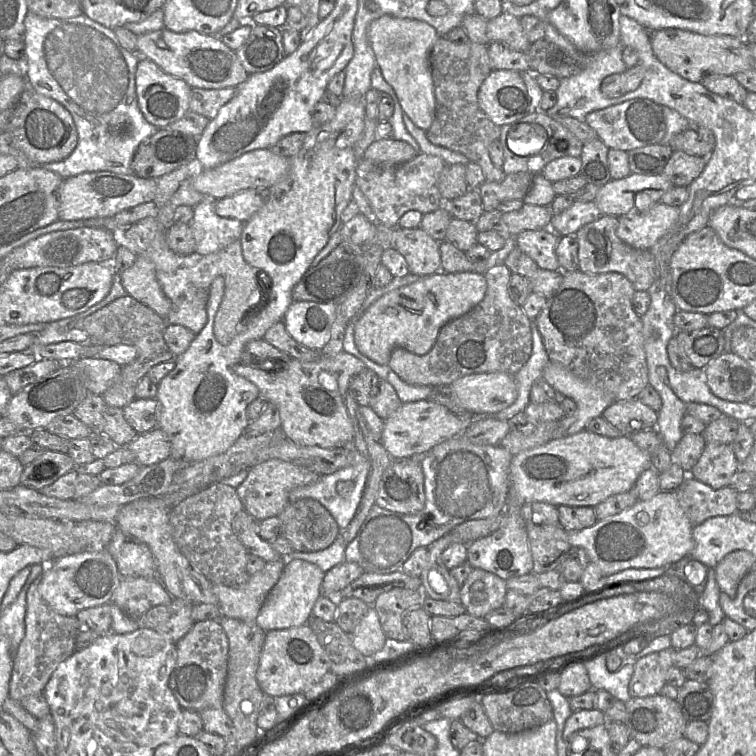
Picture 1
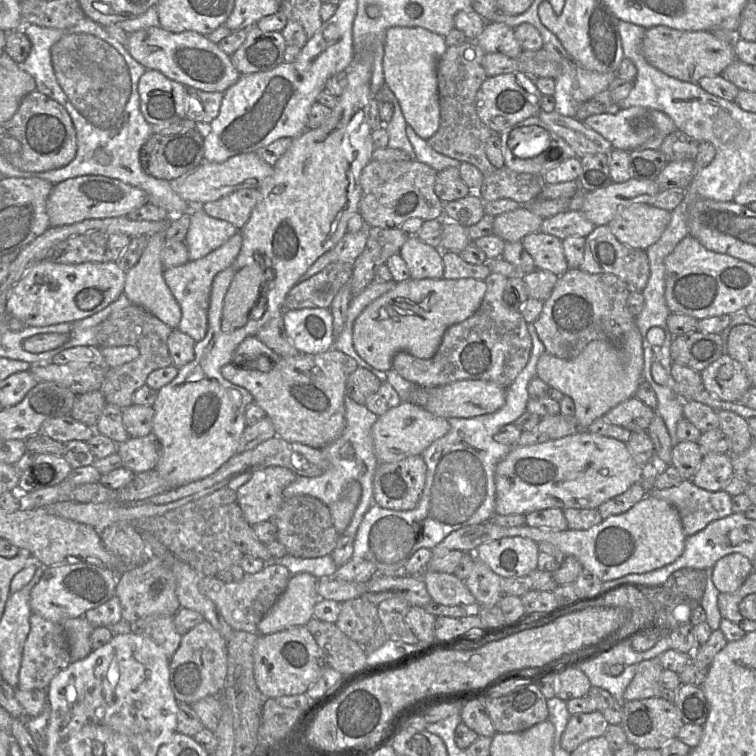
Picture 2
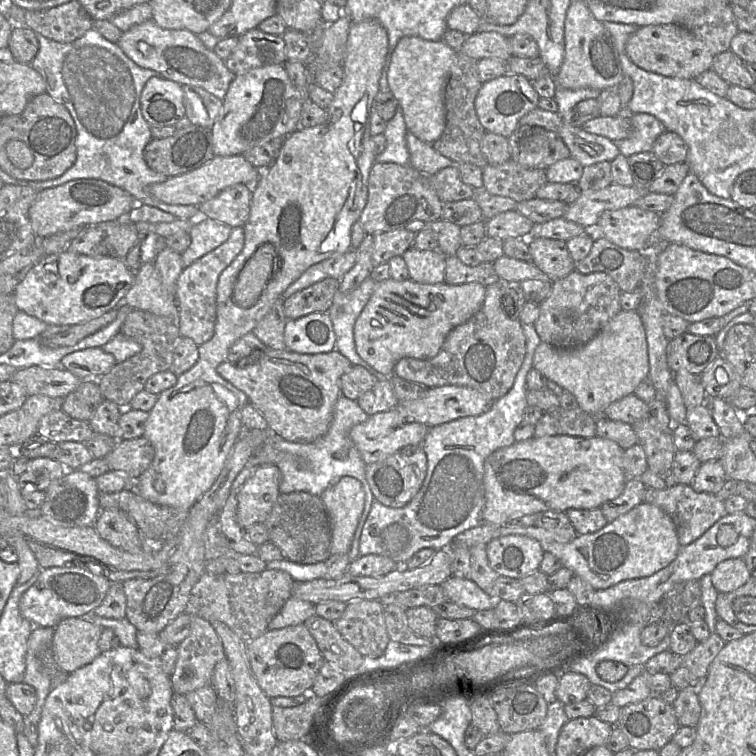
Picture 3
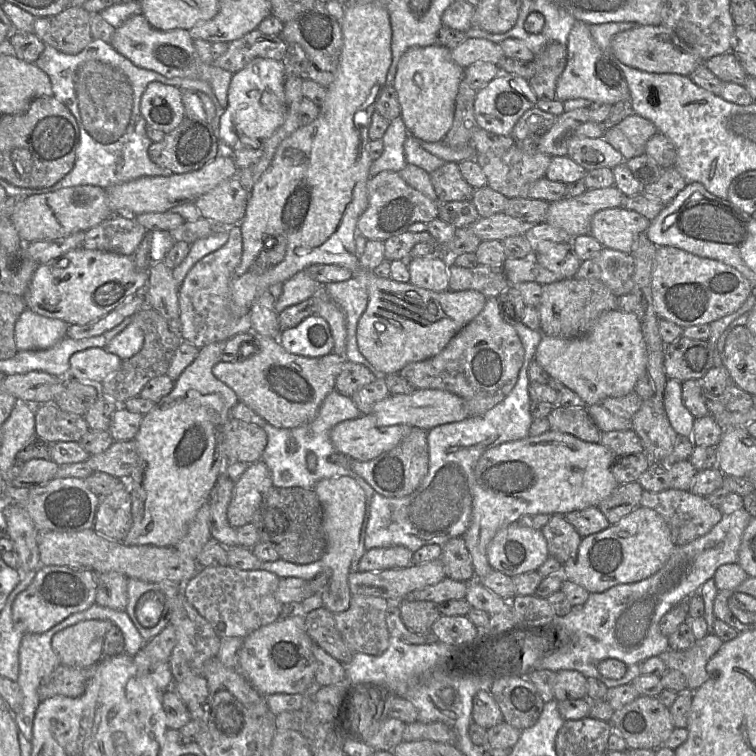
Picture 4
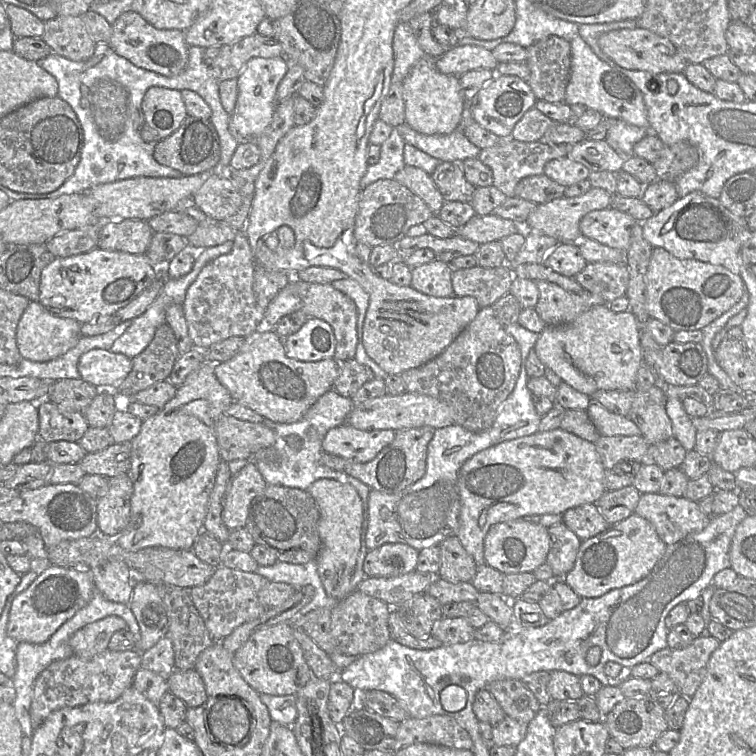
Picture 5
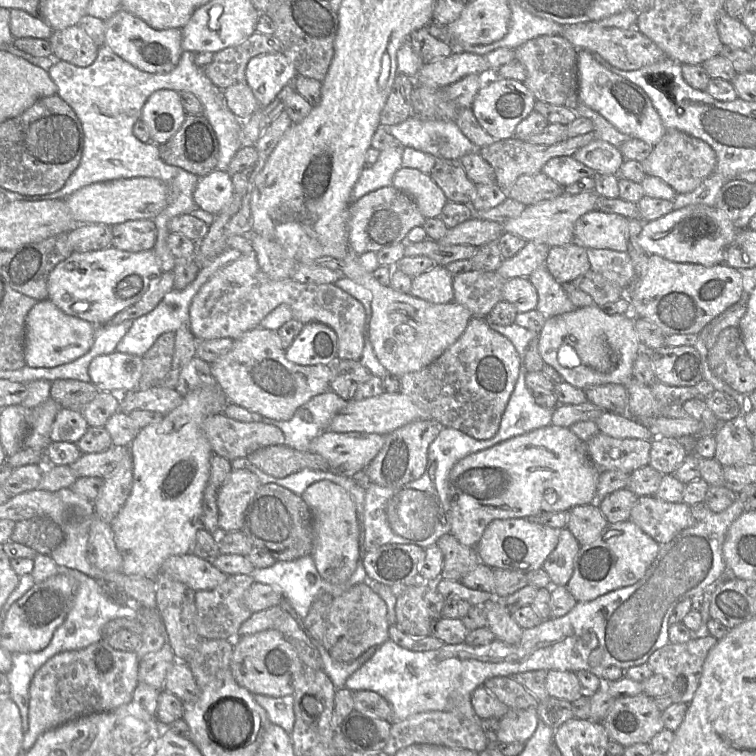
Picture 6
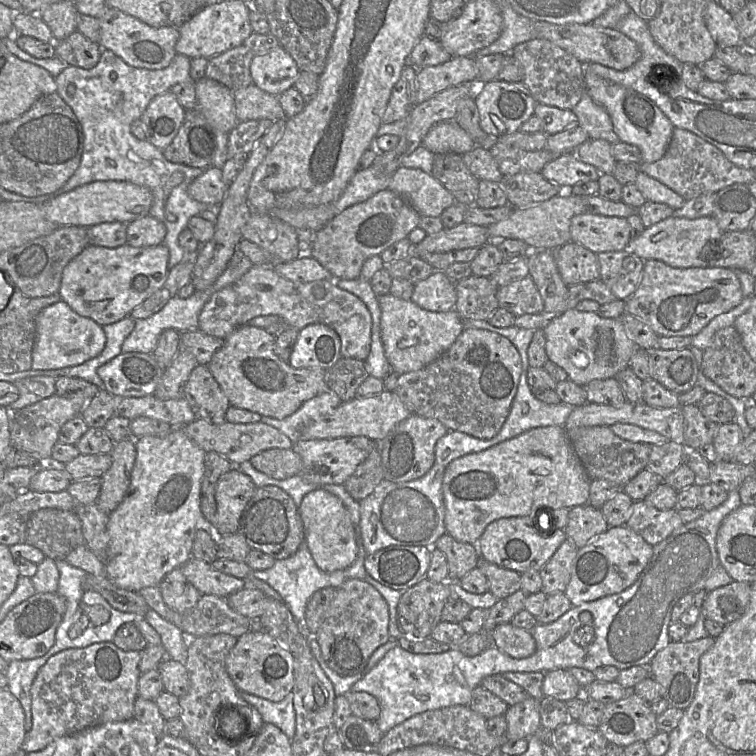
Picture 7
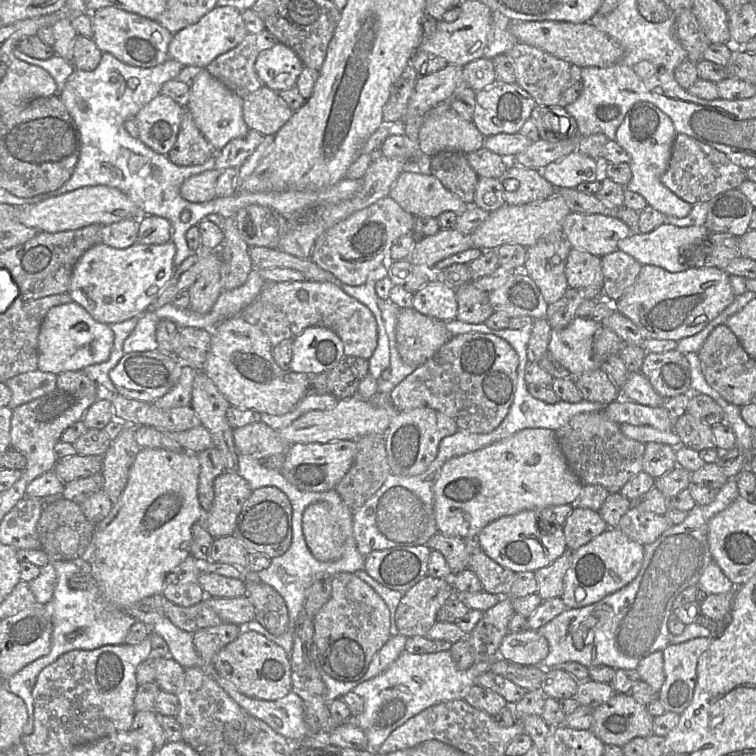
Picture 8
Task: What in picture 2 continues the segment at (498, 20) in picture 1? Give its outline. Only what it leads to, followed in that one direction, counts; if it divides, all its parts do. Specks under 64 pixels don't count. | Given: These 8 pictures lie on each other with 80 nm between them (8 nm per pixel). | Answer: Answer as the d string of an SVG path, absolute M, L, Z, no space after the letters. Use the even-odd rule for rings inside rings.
M497 21L486 22L486 26L484 27L482 33L477 37L477 39L468 41L475 41L484 50L485 53L502 53L510 58L517 58L523 51L520 43L515 38L514 29L509 27L503 22L497 22Z

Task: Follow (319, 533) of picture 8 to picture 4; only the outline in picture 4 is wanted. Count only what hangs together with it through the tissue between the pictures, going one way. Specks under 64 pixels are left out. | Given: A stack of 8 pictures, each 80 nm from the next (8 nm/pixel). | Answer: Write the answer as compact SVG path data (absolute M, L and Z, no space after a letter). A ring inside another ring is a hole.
M348 476L321 480L313 490L323 508L323 527L327 540L326 551L320 559L322 572L328 577L328 583L322 589L323 607L335 614L347 610L350 604L352 594L348 576L353 555L359 544L366 498L363 489Z

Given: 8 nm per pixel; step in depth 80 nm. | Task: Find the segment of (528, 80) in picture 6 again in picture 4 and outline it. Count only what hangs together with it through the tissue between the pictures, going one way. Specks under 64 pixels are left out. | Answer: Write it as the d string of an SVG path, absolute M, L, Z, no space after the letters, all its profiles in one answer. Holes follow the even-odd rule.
M551 42L533 61L535 74L528 81L538 100L556 99L556 84L567 63L567 45Z

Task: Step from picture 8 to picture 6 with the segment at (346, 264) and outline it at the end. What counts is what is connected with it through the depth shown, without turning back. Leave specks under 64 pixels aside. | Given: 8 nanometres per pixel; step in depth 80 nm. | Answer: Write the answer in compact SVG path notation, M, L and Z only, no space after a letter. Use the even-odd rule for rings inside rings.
M393 186L383 187L350 205L349 243L358 256L365 252L378 252L385 247L406 242L410 230L422 227L425 219L411 196Z

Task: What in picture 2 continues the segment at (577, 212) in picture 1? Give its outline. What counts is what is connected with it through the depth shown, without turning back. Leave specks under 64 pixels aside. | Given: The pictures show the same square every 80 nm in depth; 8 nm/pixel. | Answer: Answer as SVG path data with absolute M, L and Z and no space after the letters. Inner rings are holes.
M567 210L544 219L540 231L563 240L570 236L586 237L594 227L581 210Z

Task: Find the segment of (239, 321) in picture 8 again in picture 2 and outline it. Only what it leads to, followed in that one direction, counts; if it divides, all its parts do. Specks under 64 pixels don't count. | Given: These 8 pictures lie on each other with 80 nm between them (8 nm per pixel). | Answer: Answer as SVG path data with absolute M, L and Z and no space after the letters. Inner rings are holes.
M332 348L329 351L318 354L299 354L293 357L279 357L275 360L265 360L266 355L257 362L263 361L266 367L271 364L268 372L256 370L249 365L234 365L228 363L221 368L222 376L229 382L246 389L253 397L253 402L262 408L266 416L271 420L276 436L287 442L299 443L312 448L323 448L335 441L344 431L346 380L348 376L359 368L357 362L343 352Z

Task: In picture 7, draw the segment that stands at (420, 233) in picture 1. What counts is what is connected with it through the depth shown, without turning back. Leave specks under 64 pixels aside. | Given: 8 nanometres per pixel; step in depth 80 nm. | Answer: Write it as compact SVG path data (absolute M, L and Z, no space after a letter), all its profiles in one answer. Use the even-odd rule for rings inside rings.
M435 270L414 285L412 302L432 312L447 312L456 305L455 283L443 271Z

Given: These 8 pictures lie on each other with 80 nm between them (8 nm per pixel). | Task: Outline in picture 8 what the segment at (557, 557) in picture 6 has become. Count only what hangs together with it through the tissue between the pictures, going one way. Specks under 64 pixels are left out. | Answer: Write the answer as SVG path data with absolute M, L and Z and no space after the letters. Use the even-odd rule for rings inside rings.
M573 550L565 552L550 565L535 571L537 594L540 598L548 600L561 597L564 589L565 575L572 561Z

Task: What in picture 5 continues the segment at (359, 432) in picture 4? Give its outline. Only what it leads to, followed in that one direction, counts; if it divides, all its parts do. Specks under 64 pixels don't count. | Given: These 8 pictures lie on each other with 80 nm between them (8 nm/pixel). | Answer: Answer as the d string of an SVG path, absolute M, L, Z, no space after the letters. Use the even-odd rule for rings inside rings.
M344 423L327 432L322 448L327 454L356 463L367 463L389 446L395 435L393 430L364 431Z

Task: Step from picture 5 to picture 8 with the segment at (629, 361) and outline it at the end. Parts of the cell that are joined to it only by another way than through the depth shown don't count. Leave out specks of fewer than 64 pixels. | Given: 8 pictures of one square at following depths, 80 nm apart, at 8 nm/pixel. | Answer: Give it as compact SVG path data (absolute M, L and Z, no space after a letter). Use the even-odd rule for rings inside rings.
M576 316L566 327L551 330L548 351L571 373L572 377L600 369L610 355L619 355L623 345L621 338L602 323L589 317Z

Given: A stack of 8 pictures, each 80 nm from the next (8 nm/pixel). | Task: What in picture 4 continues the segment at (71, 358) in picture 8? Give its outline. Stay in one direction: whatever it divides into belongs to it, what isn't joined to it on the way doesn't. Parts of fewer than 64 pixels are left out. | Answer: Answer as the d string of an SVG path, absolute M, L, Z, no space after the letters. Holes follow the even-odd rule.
M26 308L15 323L15 344L18 351L45 350L66 337L69 324L48 318Z

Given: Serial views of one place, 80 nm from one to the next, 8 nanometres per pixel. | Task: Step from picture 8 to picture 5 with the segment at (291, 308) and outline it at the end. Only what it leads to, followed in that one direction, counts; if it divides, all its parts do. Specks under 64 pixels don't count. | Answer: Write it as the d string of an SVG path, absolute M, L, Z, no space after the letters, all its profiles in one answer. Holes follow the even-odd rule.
M237 232L232 243L229 253L218 256L201 269L195 281L188 287L182 304L188 335L193 346L200 350L206 350L212 344L231 337L250 335L260 329L265 314L266 309L259 306L253 291L254 259L245 232ZM295 279L296 295L301 299L302 308L309 317L326 321L333 329L336 339L334 359L338 362L353 359L358 342L357 337L357 308L352 299L334 289L328 283L308 283Z

